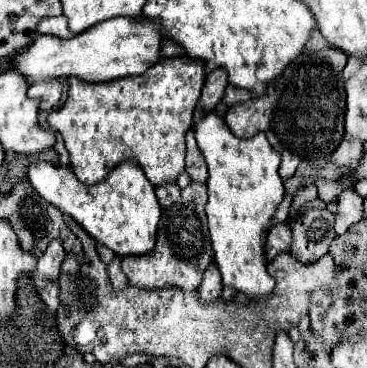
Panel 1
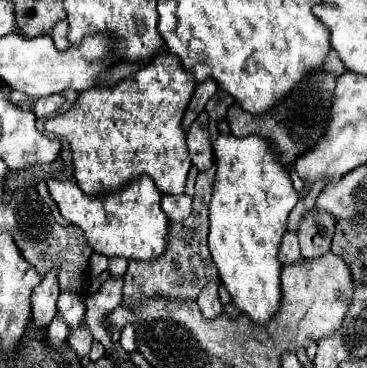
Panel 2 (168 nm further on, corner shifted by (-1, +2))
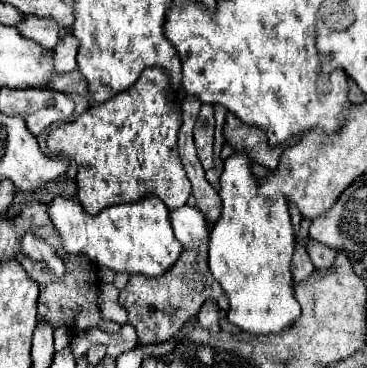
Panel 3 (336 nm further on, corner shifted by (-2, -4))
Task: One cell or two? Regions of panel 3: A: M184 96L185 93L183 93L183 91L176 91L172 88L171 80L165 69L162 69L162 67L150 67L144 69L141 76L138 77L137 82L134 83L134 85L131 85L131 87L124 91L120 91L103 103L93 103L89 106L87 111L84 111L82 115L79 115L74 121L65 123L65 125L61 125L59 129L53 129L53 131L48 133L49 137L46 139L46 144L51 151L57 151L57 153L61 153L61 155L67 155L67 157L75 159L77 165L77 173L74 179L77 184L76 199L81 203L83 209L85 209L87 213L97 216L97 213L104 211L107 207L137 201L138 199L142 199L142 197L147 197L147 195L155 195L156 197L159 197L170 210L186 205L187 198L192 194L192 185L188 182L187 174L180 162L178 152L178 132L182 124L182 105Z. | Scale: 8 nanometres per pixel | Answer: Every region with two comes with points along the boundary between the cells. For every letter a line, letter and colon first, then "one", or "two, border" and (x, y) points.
A: one

